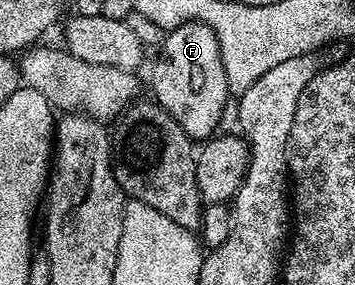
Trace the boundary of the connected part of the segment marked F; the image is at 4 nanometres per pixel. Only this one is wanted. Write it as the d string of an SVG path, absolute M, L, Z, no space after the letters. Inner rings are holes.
M191 21L169 31L159 46L159 52L161 54L153 65L152 96L158 105L174 117L175 122L190 139L197 143L204 142L218 132L217 124L225 113L225 104L231 100L227 75L224 74L223 63L220 61L220 44L216 41L211 27Z

